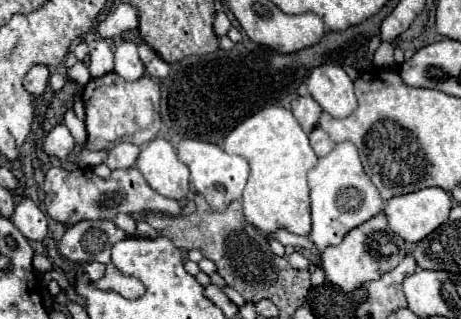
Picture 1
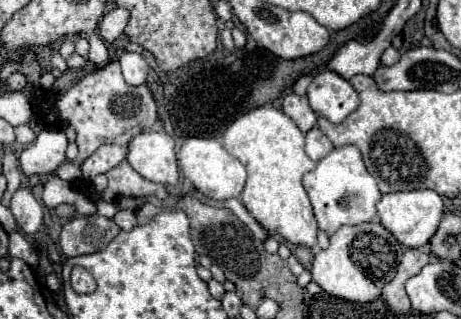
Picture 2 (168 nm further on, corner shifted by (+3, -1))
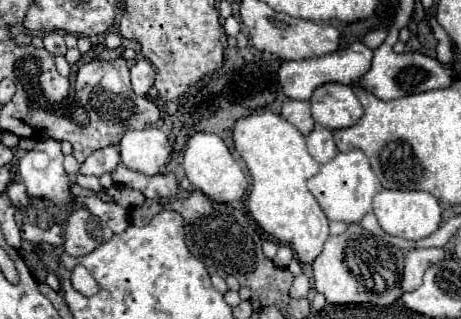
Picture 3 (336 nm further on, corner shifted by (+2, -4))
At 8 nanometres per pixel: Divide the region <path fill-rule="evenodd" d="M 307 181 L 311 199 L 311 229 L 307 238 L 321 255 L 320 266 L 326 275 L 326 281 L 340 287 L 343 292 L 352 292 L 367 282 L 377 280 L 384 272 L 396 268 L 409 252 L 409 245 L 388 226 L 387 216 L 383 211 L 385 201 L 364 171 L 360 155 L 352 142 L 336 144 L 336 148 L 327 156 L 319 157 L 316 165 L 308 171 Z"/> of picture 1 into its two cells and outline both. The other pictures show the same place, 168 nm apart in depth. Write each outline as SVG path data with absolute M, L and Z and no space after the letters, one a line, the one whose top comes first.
M352 142L336 144L336 148L333 148L327 156L319 157L316 165L308 171L307 181L311 199L311 229L307 234L307 238L312 241L315 251L320 255L322 255L325 248L340 244L350 230L354 230L360 224L368 222L370 218L385 209L385 201L383 201L376 186L372 184L364 171L360 155Z
M382 211L368 222L350 230L340 244L325 248L321 255L320 266L326 275L326 281L340 287L343 292L352 292L355 288L366 285L367 282L377 280L384 272L396 268L408 252L409 245L392 232L388 226L387 216Z

